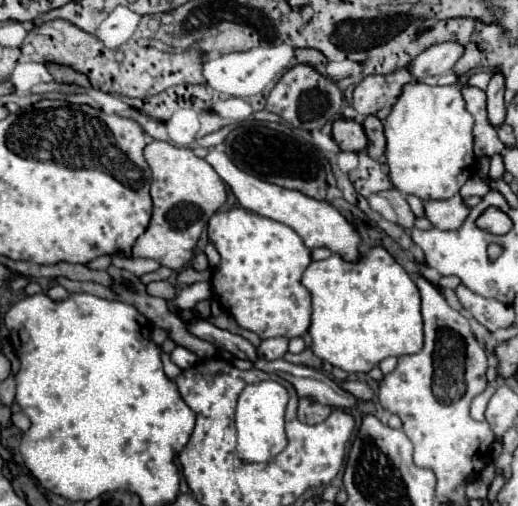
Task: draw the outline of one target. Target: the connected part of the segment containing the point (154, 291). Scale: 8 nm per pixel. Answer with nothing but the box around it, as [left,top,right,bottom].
[148,281,176,299]

